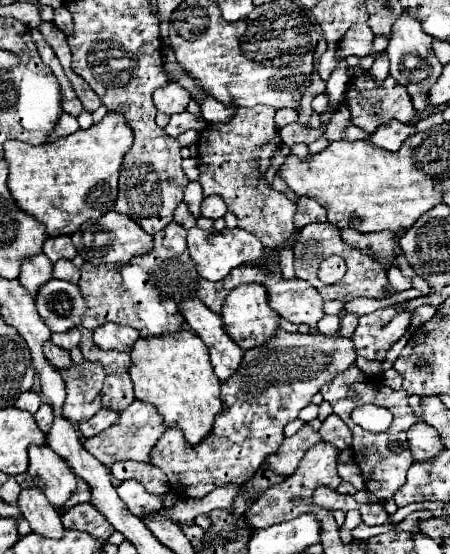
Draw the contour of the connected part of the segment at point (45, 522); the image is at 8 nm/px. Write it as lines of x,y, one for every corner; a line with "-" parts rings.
34,484
20,492
18,496
18,508
22,510
24,518
28,520
30,528
42,536
58,538
64,532
64,526
60,522
60,514
54,506
46,504
46,498
42,490
38,490

